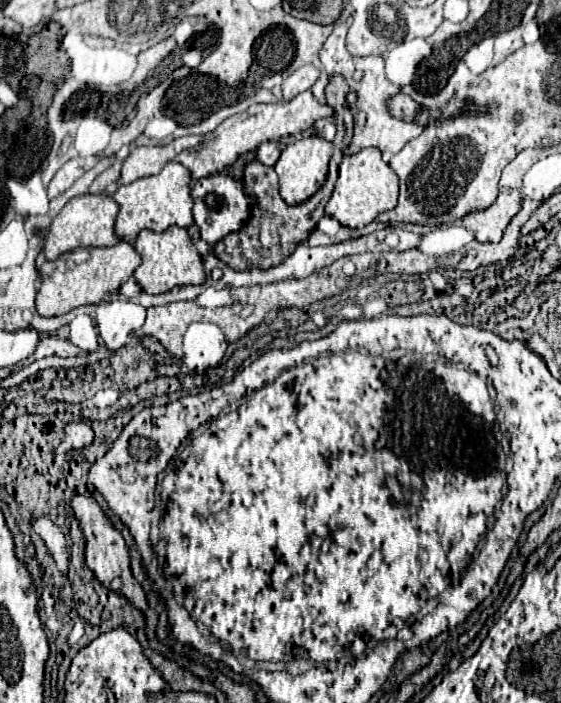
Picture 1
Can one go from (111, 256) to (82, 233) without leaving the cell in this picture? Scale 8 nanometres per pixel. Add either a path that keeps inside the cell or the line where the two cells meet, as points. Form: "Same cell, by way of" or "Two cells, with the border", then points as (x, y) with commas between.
Two cells, with the border (46, 260), (54, 261), (61, 255), (78, 248), (112, 247), (122, 240)

